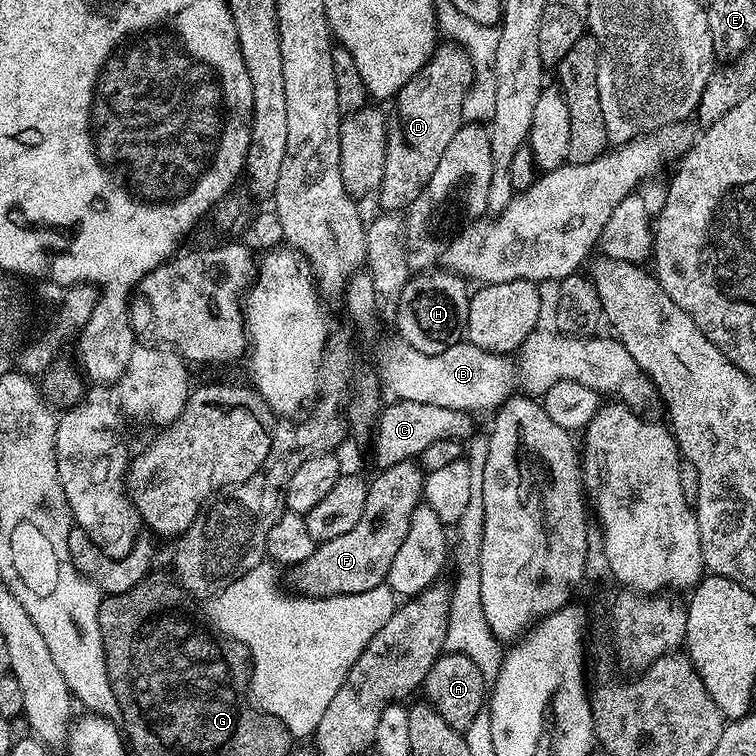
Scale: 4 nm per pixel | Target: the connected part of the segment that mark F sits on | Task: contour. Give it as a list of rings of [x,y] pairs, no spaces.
[[[405,462],[398,466],[379,469],[375,474],[377,476],[371,477],[368,486],[366,510],[362,514],[362,518],[358,518],[358,526],[354,526],[354,530],[350,530],[338,538],[330,538],[330,542],[317,544],[314,554],[310,554],[310,558],[306,558],[306,562],[291,565],[290,572],[292,572],[293,584],[291,587],[299,595],[313,596],[314,598],[353,596],[354,594],[362,594],[366,590],[374,590],[374,586],[387,581],[388,571],[394,561],[394,556],[406,539],[414,510],[422,504],[426,473],[419,463]]]

